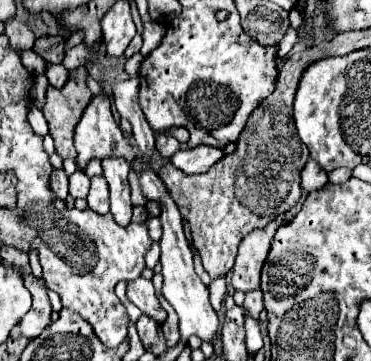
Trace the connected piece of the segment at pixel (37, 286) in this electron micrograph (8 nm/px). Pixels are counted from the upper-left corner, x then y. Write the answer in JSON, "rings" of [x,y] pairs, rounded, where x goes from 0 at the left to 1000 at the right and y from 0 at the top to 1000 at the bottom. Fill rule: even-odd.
{"rings":[[[65,759],[65,781],[86,814],[86,853],[54,886],[54,909],[59,909],[59,931],[97,936],[113,925],[119,909],[135,903],[140,848],[135,848],[135,831],[124,820],[119,776],[97,776],[86,759]]]}

